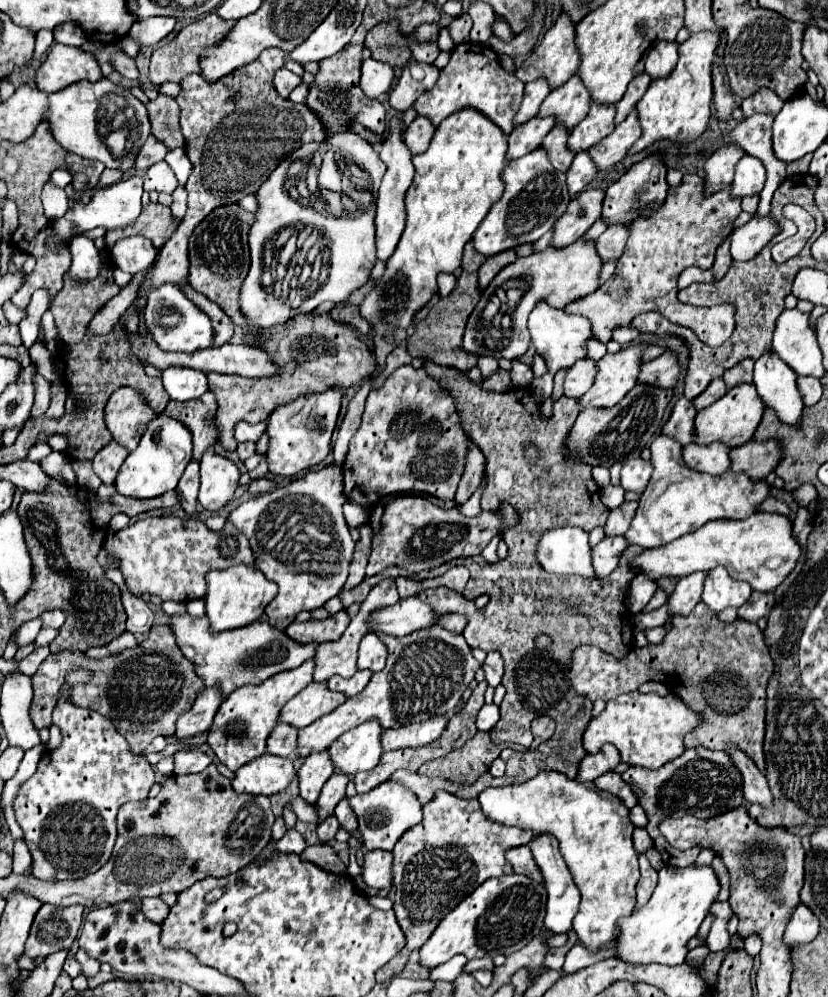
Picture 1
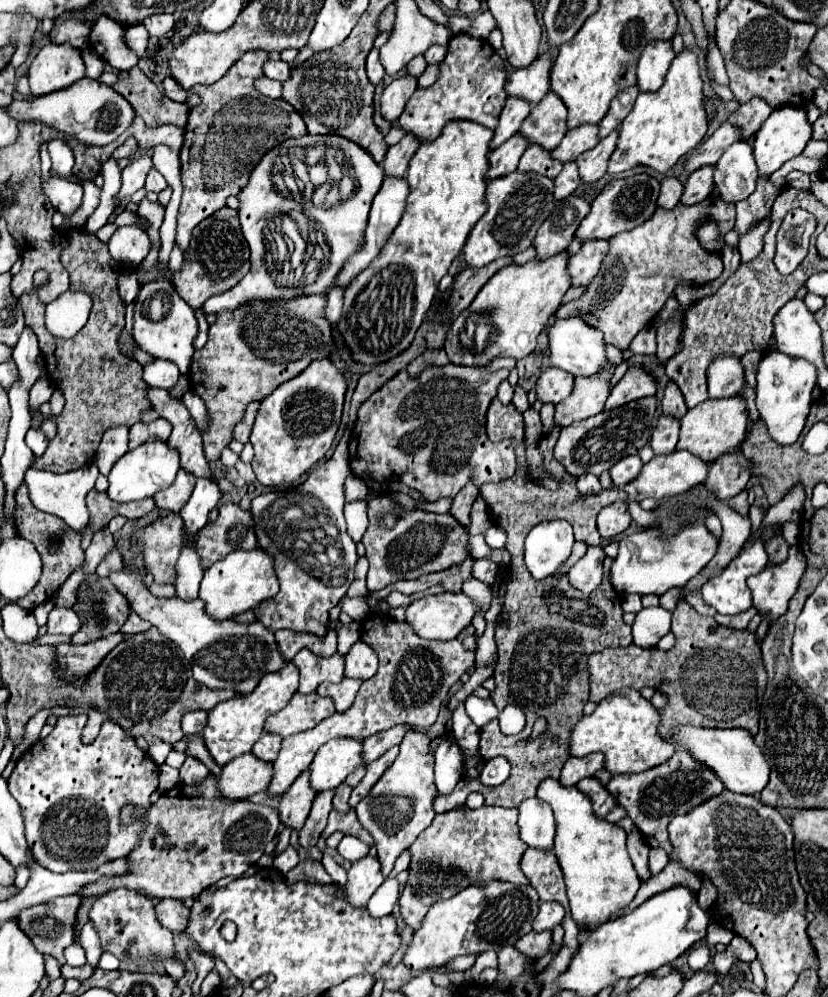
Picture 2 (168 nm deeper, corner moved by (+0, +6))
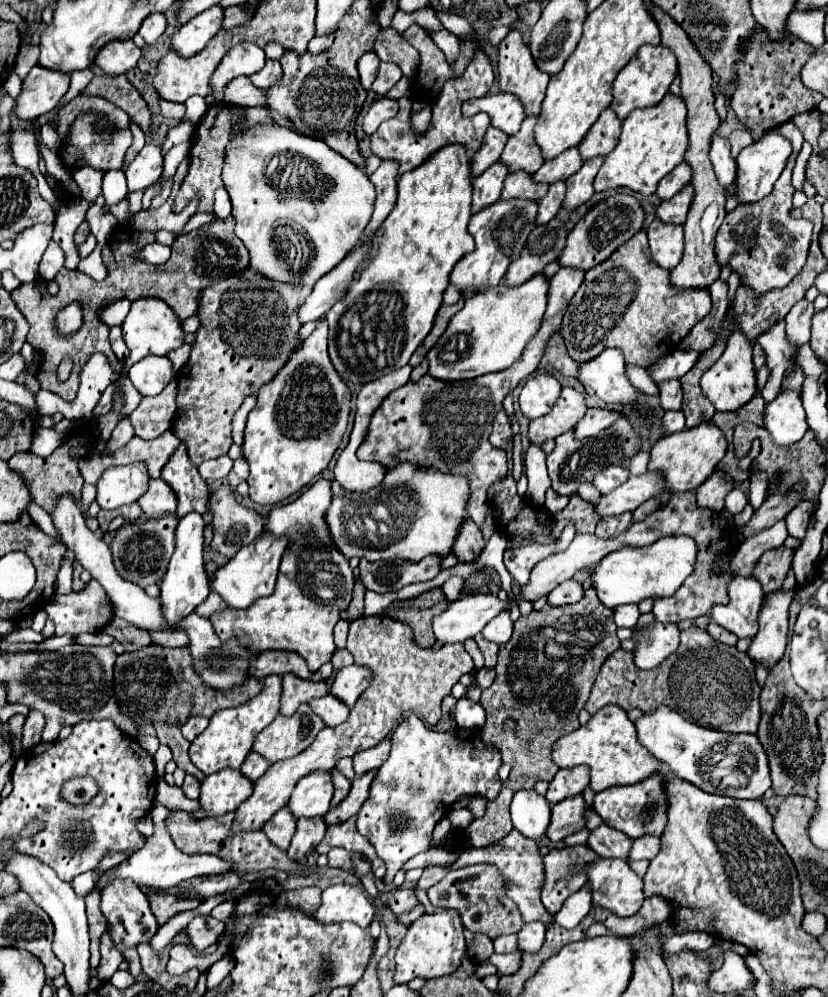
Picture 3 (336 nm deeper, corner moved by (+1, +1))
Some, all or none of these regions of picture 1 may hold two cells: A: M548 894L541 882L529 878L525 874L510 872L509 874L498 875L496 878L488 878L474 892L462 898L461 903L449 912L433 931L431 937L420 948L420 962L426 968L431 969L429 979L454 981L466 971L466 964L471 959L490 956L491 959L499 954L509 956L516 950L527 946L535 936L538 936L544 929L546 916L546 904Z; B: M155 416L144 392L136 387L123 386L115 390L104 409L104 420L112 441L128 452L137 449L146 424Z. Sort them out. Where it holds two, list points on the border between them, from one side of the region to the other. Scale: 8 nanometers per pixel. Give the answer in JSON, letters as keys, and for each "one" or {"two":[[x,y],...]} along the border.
{"A":{"two":[[469,960],[463,953],[457,953],[431,969]]},"B":"one"}

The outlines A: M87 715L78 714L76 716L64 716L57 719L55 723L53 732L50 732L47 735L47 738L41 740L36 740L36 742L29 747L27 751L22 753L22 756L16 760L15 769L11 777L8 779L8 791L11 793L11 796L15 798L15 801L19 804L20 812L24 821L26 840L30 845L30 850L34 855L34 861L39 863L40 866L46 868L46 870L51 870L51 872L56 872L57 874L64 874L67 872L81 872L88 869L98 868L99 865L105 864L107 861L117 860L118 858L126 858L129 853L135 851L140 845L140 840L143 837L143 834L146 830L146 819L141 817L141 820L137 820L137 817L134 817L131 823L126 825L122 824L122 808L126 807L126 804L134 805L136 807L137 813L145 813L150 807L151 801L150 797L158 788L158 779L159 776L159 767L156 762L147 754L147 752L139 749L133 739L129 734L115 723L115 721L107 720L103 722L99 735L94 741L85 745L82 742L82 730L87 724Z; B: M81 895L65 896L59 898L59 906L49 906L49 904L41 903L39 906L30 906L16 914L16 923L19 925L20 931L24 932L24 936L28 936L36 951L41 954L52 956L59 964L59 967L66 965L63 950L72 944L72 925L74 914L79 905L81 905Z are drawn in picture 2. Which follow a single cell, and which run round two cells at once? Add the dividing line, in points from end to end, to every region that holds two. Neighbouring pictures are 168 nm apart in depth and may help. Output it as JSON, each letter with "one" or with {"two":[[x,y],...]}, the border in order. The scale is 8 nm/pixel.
{"A":"one","B":"one"}

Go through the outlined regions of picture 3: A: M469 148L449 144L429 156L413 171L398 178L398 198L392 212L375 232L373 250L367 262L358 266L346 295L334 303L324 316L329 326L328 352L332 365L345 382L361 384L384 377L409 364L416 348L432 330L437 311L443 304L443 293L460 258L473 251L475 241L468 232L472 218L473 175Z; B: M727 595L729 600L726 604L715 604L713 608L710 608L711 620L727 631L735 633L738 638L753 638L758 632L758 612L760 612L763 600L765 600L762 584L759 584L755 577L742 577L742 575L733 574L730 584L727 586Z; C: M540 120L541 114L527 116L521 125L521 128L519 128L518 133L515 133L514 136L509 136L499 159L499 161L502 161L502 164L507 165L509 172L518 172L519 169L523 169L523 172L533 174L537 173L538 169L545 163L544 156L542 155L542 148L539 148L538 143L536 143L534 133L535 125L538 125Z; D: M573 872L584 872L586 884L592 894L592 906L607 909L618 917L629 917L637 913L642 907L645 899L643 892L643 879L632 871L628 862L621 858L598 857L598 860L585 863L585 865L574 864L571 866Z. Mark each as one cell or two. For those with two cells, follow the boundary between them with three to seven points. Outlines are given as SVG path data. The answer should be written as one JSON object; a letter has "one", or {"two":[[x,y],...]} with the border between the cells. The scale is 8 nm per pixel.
{"A":"one","B":"one","C":"one","D":"one"}

